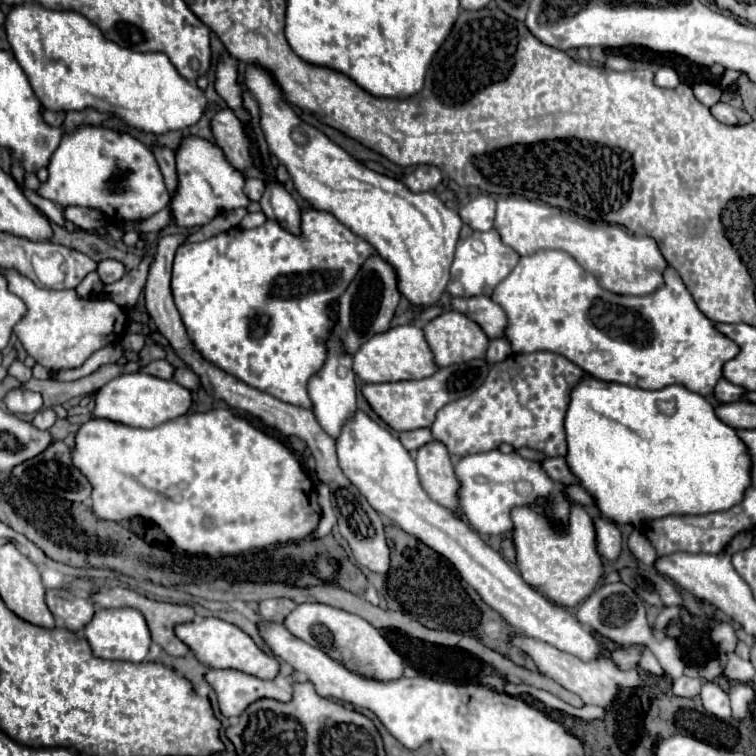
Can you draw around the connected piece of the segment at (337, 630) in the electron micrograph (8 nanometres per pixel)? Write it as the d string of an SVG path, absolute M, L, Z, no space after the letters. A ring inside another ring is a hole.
M299 604L283 622L283 626L297 638L307 644L321 648L333 660L345 664L349 670L359 672L377 680L395 680L403 674L403 660L391 648L391 644L381 636L377 628L373 628L367 620L349 614L345 610L327 606L327 604Z

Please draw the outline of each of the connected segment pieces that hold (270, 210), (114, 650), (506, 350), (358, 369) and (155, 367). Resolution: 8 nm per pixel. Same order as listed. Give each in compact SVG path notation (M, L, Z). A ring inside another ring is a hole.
M265 178L265 194L259 204L267 218L279 222L289 232L299 234L299 206L281 184Z
M101 608L95 612L93 620L85 626L85 638L93 648L97 658L105 660L125 660L125 662L143 662L151 644L151 634L147 632L147 622L143 620L141 612L133 608L115 608L107 610Z
M499 338L499 340L491 340L485 360L487 360L487 364L491 364L491 366L493 366L493 364L497 364L497 362L505 360L511 352L513 352L513 350L511 350L511 346L509 346L509 342L507 342L507 340L503 340L503 338Z
M397 326L369 338L357 354L353 354L353 370L363 382L401 382L423 380L437 372L433 352L419 326Z
M153 360L151 364L147 364L147 368L141 368L139 372L145 372L145 374L151 374L151 376L169 380L173 376L173 366L167 360Z

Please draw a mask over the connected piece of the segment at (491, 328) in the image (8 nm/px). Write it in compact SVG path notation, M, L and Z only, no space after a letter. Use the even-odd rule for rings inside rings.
M487 296L473 298L451 298L453 308L473 318L489 338L503 336L503 328L507 328L507 320L503 320L503 308L495 304Z

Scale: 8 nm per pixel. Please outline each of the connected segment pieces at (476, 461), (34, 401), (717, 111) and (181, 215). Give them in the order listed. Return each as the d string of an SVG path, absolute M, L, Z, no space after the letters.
M489 450L489 452L481 452L481 454L463 456L455 466L455 474L461 482L461 492L459 492L461 514L465 514L467 522L479 534L487 534L487 536L509 534L513 528L511 518L509 518L511 508L531 504L541 496L549 496L549 500L553 502L555 518L565 522L569 516L571 502L567 500L567 496L563 492L563 484L553 482L545 474L545 470L541 468L539 462L523 460L515 452L501 454L499 450Z
M9 390L5 396L5 404L9 412L13 414L35 414L43 408L43 398L37 392L27 392L27 390Z
M717 102L715 106L711 106L711 114L723 124L747 124L751 120L751 116L745 110L733 108L725 102Z
M193 134L183 136L183 142L175 152L175 160L177 160L177 190L169 202L175 226L193 230L195 226L209 224L223 212L245 208L249 204L249 198L243 194L245 176L239 170L231 168L227 160L223 160L223 148L219 148L215 142Z

